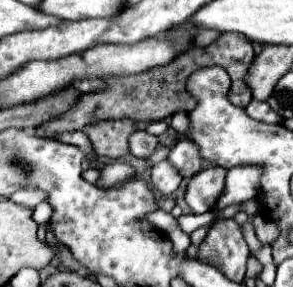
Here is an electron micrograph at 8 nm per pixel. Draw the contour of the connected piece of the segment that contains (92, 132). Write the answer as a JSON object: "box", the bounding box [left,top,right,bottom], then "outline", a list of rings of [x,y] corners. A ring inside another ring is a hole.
{"box":[83,118,137,160],"outline":[[[119,118],[119,120],[99,120],[83,128],[97,156],[105,156],[111,160],[123,158],[129,152],[129,136],[137,130],[135,120]]]}

